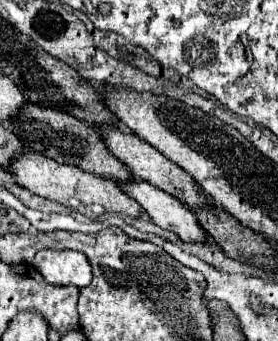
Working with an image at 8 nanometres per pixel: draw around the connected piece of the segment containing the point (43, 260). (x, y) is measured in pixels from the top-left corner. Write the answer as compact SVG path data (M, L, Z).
M39 250L33 266L49 284L73 284L83 288L91 282L91 264L83 252L73 250Z

